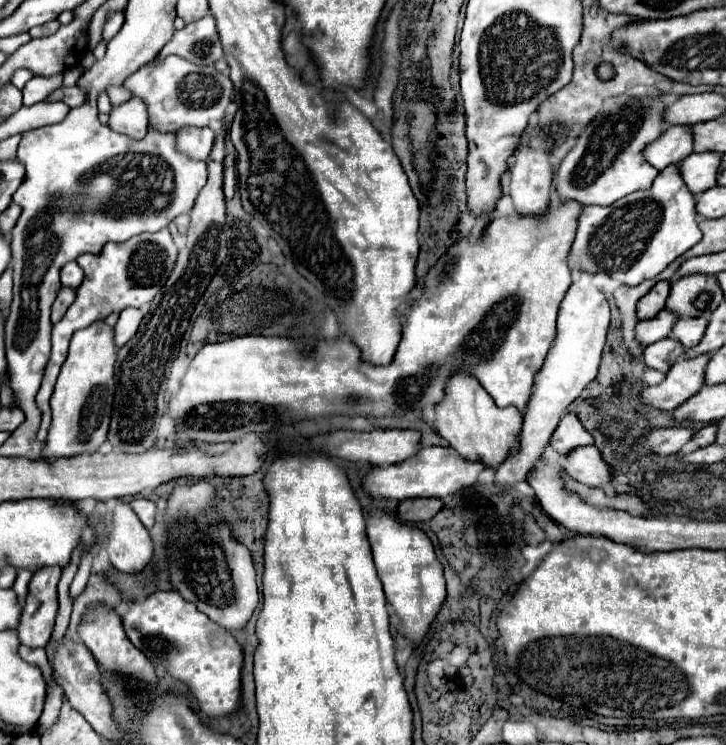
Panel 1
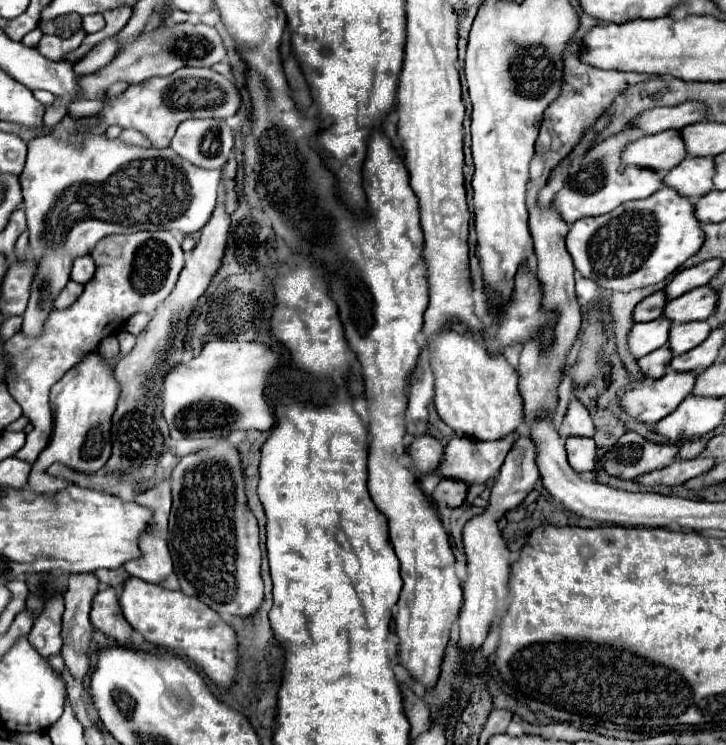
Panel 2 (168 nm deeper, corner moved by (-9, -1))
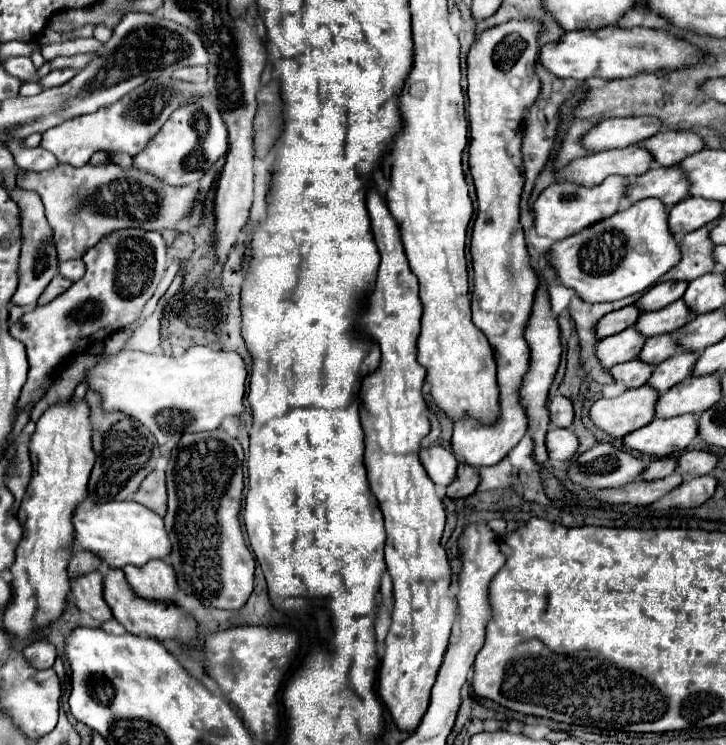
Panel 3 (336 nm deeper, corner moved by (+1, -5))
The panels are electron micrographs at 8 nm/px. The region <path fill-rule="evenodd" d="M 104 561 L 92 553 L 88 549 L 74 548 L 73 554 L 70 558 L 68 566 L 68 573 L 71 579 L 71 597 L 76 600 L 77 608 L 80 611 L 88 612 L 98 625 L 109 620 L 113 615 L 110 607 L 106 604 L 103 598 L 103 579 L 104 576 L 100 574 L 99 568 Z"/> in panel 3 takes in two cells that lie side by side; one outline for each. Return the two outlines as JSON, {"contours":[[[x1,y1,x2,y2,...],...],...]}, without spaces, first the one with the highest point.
{"contours":[[[74,548,68,566,69,577,75,578,92,570,98,570,104,561,88,549]],[[99,570,71,578,71,597,76,600,77,608,88,612,98,625,113,616,103,598,103,579]]]}

